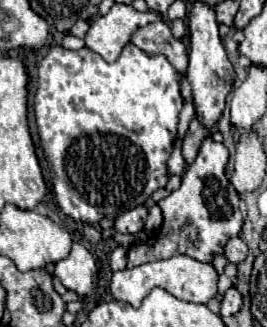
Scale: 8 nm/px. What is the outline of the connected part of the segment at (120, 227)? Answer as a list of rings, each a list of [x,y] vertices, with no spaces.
[[[145,206],[133,208],[115,220],[115,230],[119,234],[137,234],[139,230],[143,230],[145,220],[147,220],[147,208]]]

